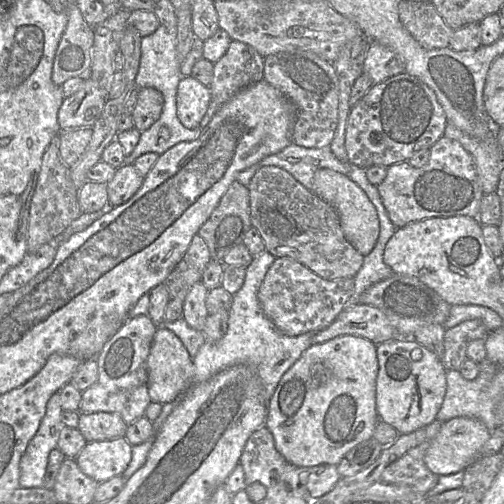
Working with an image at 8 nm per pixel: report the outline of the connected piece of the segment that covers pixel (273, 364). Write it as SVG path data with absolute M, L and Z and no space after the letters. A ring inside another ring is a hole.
M267 250L254 256L252 263L246 268L243 286L232 297L225 336L217 343L206 341L193 357L193 382L208 380L232 366L247 364L259 376L268 401L273 396L282 376L313 344L313 332L298 336L285 335L276 328L260 307L258 291L275 259Z

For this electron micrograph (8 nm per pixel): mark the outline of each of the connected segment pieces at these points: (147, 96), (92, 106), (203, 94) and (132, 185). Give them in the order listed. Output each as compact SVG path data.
M152 87L137 89L137 100L131 114L134 128L139 132L149 129L161 117L163 97Z
M91 77L80 89L65 97L58 111L60 130L92 127L101 116L108 93Z
M182 76L176 95L177 118L188 129L201 128L211 102L210 89L192 76Z
M123 164L107 183L107 205L113 208L127 202L140 189L143 179L133 164Z

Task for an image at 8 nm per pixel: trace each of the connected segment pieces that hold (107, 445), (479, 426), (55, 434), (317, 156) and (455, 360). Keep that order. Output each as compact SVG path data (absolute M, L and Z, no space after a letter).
M126 437L87 442L75 459L80 470L100 484L123 475L132 459L132 445Z
M469 417L453 418L442 424L440 431L433 438L425 454L427 468L439 476L464 472L481 455L481 449L490 439L491 432L479 420Z
M55 393L47 404L46 414L36 435L21 457L20 488L43 487L49 454L52 450L58 449L60 433L65 427L62 422L62 412L60 394Z
M291 143L279 153L268 156L258 164L239 172L236 180L247 187L254 174L264 166L276 166L286 170L311 191L314 174L318 169L327 168L348 176L351 164L338 160L329 146L306 148Z
M467 320L445 329L441 361L447 371L459 371L467 359L467 348L475 340L485 340L490 331L480 320Z

